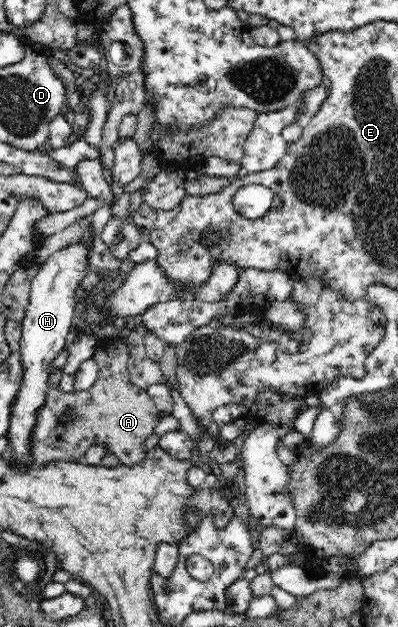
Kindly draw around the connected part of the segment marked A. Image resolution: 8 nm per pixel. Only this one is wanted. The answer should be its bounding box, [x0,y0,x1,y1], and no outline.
[31,340,162,466]

